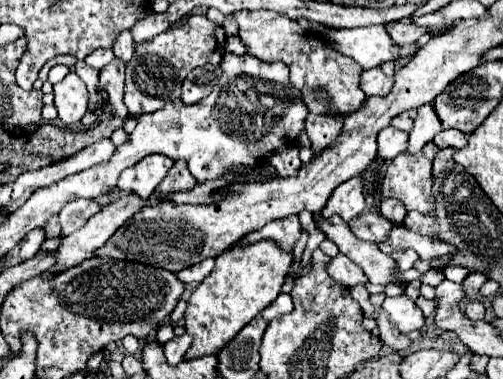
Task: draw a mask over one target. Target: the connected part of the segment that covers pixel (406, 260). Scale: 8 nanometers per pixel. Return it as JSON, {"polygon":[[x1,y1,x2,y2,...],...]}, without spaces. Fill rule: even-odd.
{"polygon":[[399,250,399,252,395,252,395,262,397,262,397,266,399,266,401,272,409,270,415,260,417,260,415,250]]}

